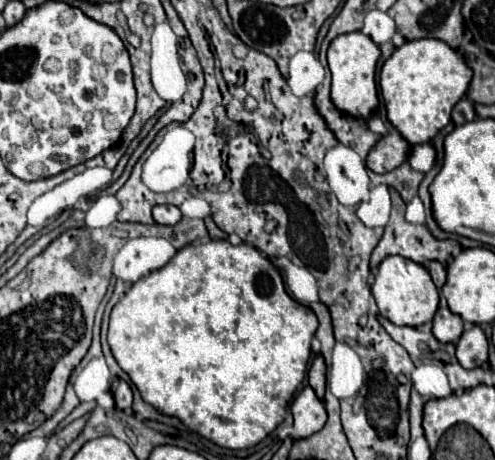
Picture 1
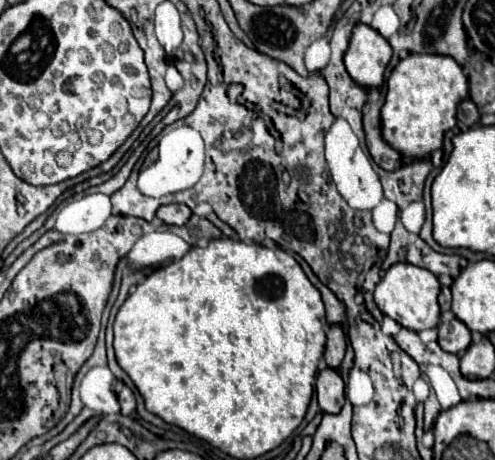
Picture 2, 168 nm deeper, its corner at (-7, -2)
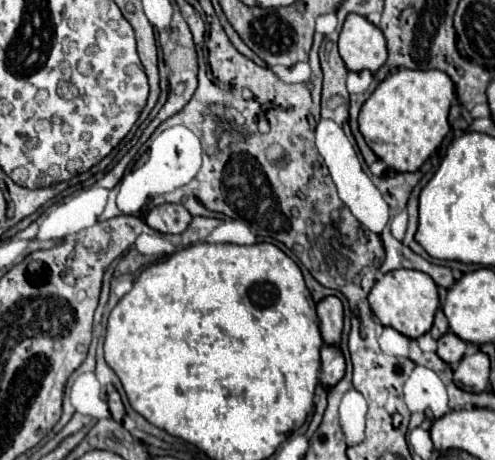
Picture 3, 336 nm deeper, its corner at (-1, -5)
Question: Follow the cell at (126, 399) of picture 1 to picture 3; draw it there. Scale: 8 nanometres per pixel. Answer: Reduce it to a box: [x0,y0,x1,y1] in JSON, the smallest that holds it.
[108,390,124,422]

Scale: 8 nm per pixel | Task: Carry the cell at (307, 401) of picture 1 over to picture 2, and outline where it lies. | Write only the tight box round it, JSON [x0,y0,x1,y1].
[316,369,344,415]

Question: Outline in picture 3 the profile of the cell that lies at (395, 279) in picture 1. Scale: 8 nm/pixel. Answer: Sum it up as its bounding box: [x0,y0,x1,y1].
[368,268,440,338]

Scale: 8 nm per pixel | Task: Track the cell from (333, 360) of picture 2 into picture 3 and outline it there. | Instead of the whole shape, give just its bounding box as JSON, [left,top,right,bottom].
[316,296,342,344]

